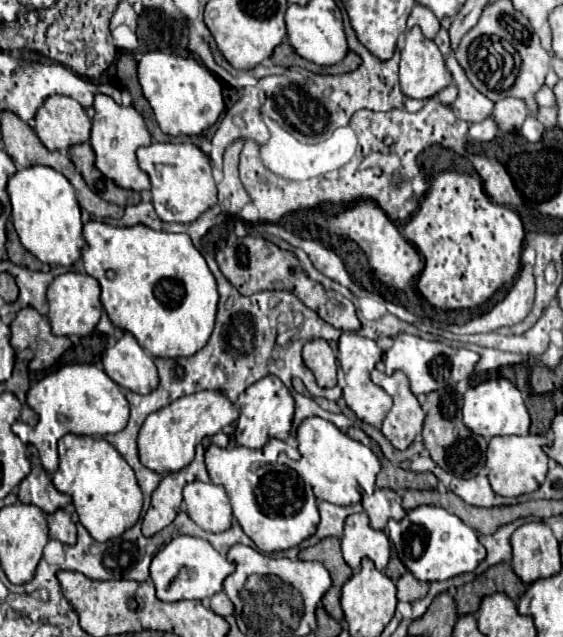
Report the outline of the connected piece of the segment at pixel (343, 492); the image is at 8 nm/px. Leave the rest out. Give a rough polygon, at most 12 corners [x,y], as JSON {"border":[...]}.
{"border":[[322,417],[300,423],[292,467],[318,499],[360,501],[370,447]]}

